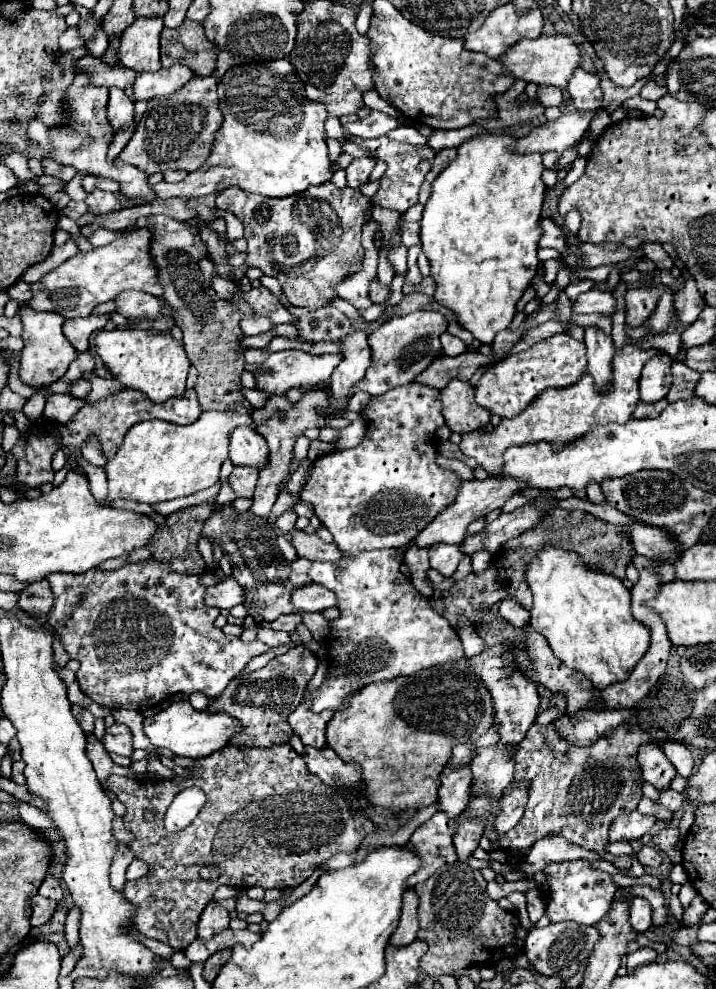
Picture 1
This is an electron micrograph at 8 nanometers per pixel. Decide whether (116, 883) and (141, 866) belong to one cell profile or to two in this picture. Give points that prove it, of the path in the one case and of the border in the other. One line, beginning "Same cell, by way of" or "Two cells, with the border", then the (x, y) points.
Two cells, with the border (126, 880), (127, 867), (129, 867), (129, 865), (134, 861), (135, 858)

